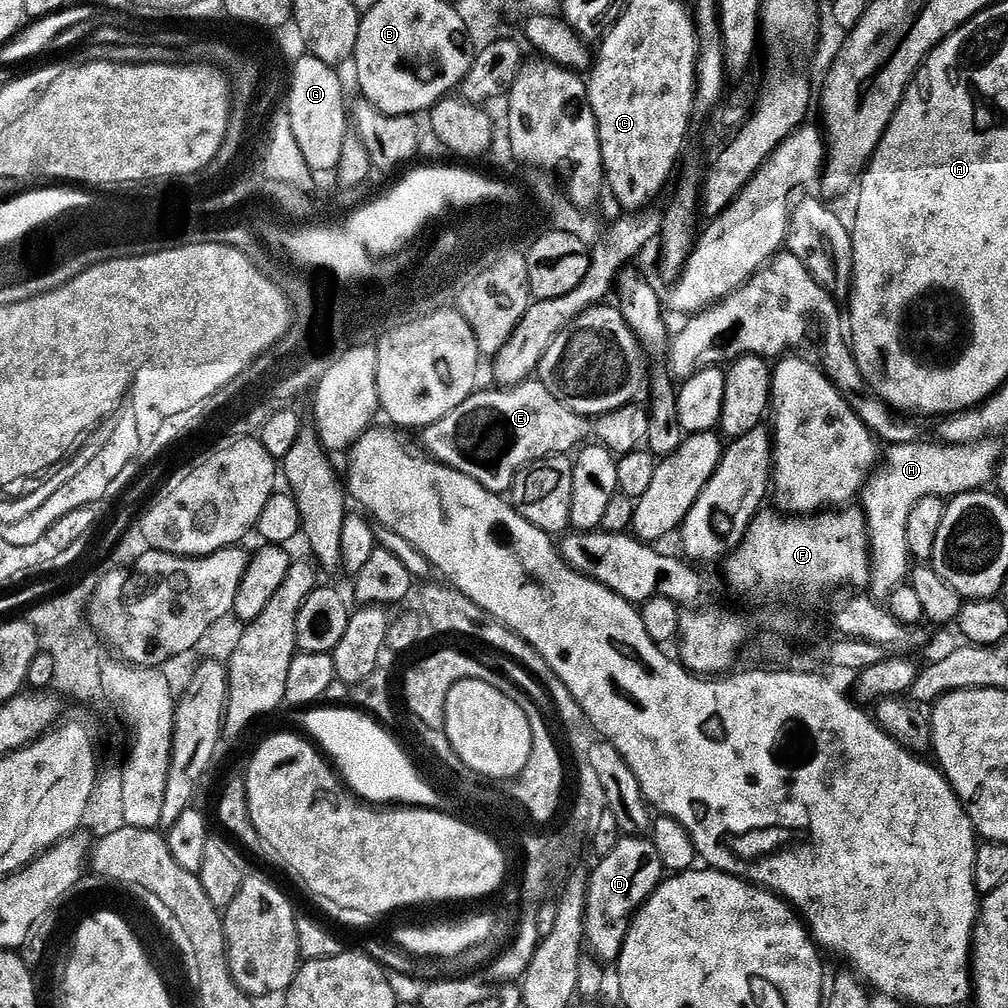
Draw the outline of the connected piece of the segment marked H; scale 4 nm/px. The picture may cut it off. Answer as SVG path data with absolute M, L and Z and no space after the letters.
M995 439L980 440L973 444L893 444L887 449L888 457L883 457L882 463L873 471L864 485L862 493L862 511L868 521L868 551L870 553L870 579L876 576L876 590L872 596L877 601L887 601L888 595L898 590L910 576L910 557L906 546L906 521L910 518L910 510L914 502L922 502L927 496L943 496L951 498L961 496L963 492L984 490L993 483L998 471L998 461L1002 453L995 444Z

